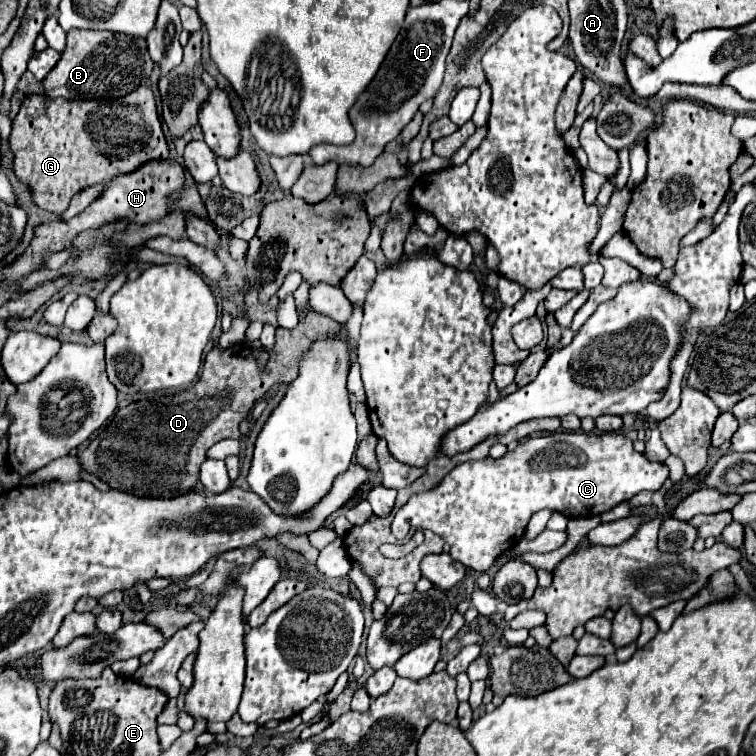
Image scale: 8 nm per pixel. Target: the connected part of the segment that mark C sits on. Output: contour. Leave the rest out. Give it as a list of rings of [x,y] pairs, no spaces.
[[[552,432],[548,436],[524,438],[516,450],[506,452],[502,458],[484,458],[476,462],[464,462],[456,466],[440,486],[414,494],[406,506],[402,506],[392,522],[392,534],[402,540],[408,530],[432,530],[442,536],[450,546],[450,556],[470,566],[476,572],[488,572],[494,558],[504,550],[510,550],[524,536],[526,524],[538,510],[556,510],[568,518],[600,516],[620,502],[630,500],[642,490],[658,490],[668,478],[668,468],[660,462],[650,462],[644,454],[636,452],[632,440],[622,434],[610,432]]]

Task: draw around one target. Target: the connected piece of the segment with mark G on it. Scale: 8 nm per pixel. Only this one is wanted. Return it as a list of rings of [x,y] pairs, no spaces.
[[[146,84],[114,102],[28,96],[12,122],[10,146],[16,154],[16,178],[30,188],[34,204],[54,214],[64,212],[74,194],[94,184],[132,172],[148,160],[168,158],[156,98]]]

